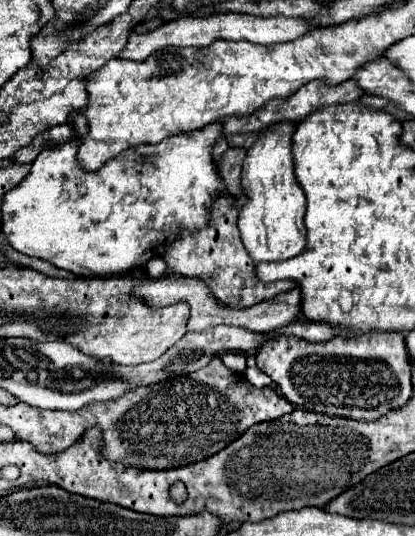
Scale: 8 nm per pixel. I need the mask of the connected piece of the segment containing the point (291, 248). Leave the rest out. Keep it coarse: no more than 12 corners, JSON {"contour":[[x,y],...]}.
{"contour":[[292,121],[248,149],[238,215],[256,263],[306,245]]}

